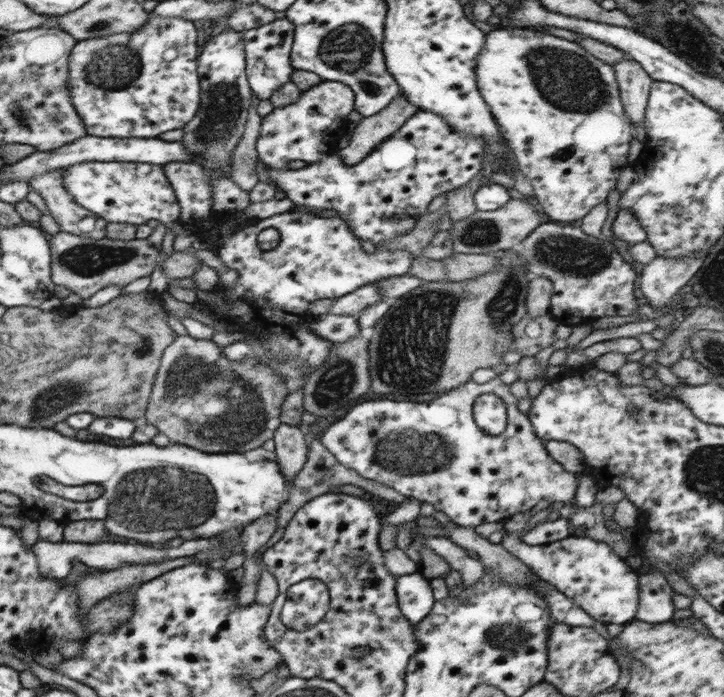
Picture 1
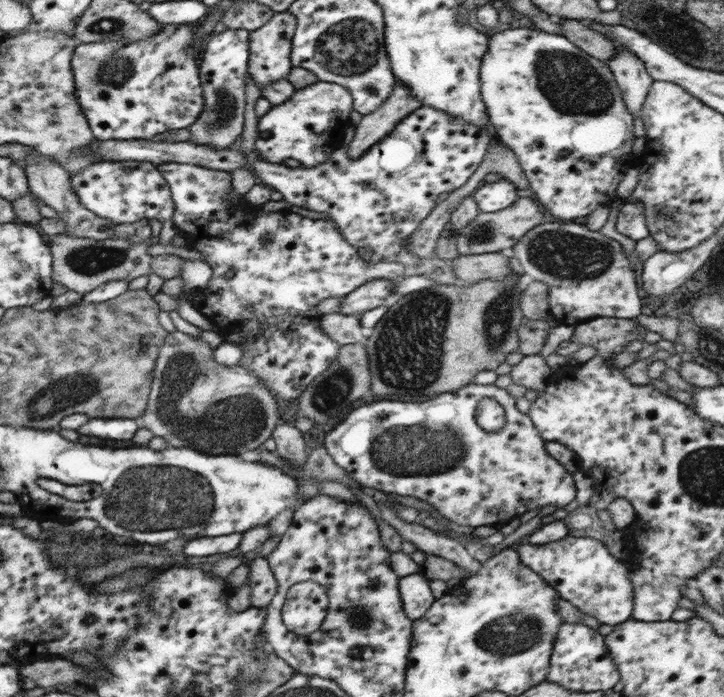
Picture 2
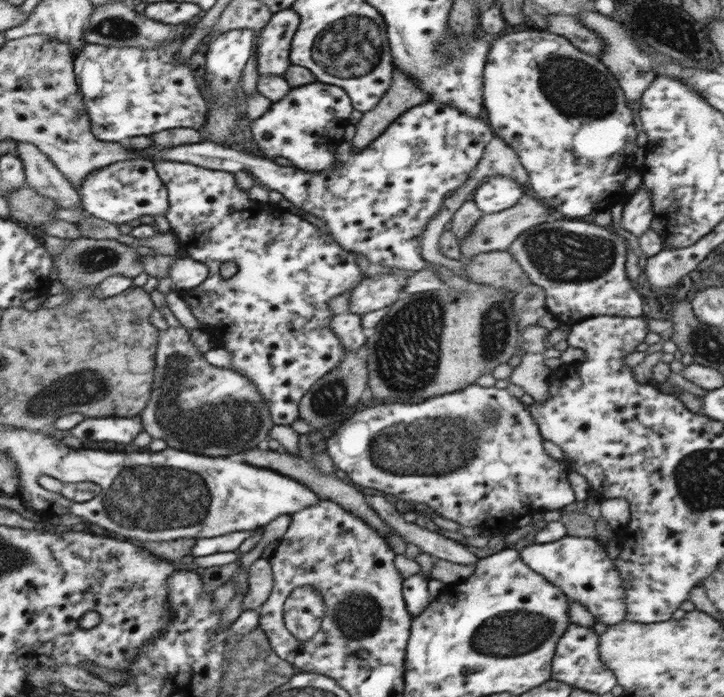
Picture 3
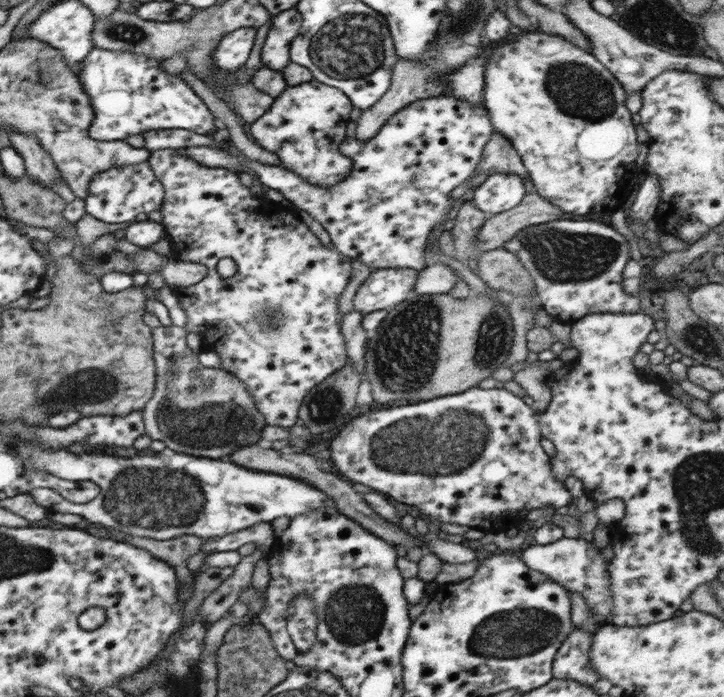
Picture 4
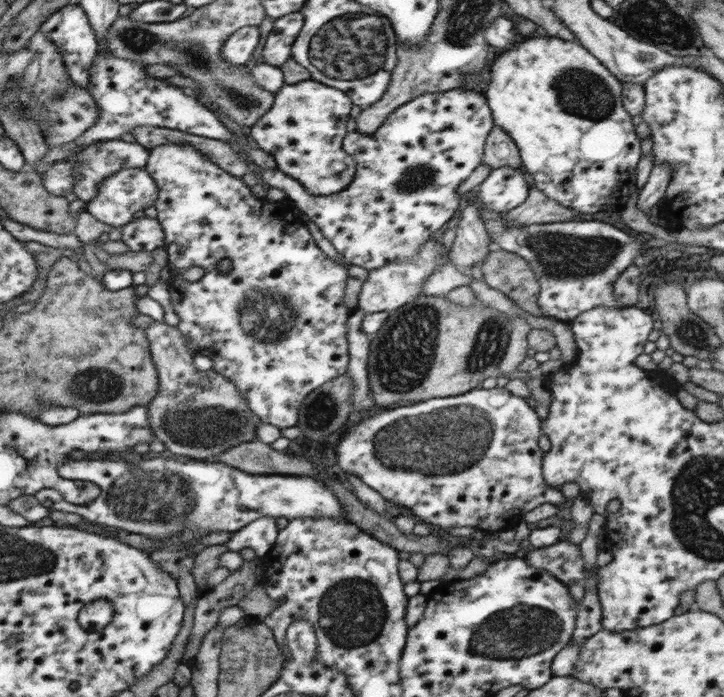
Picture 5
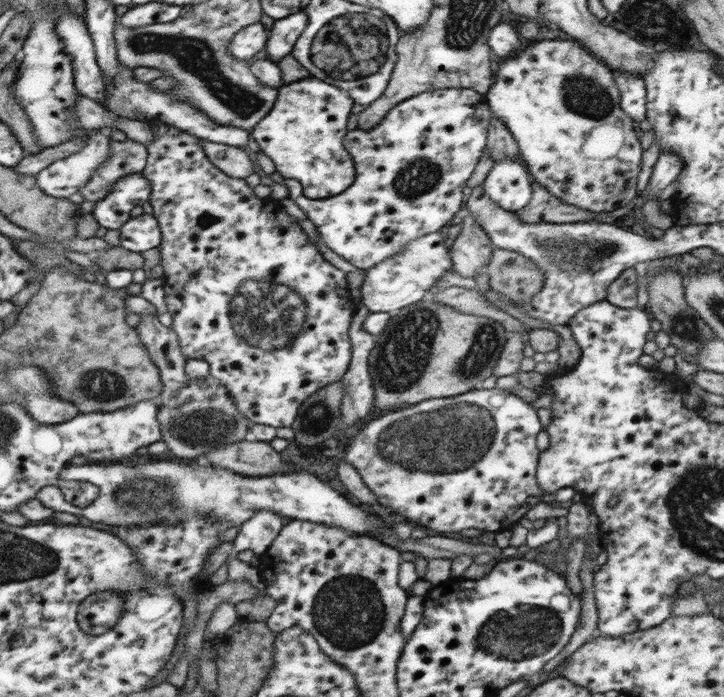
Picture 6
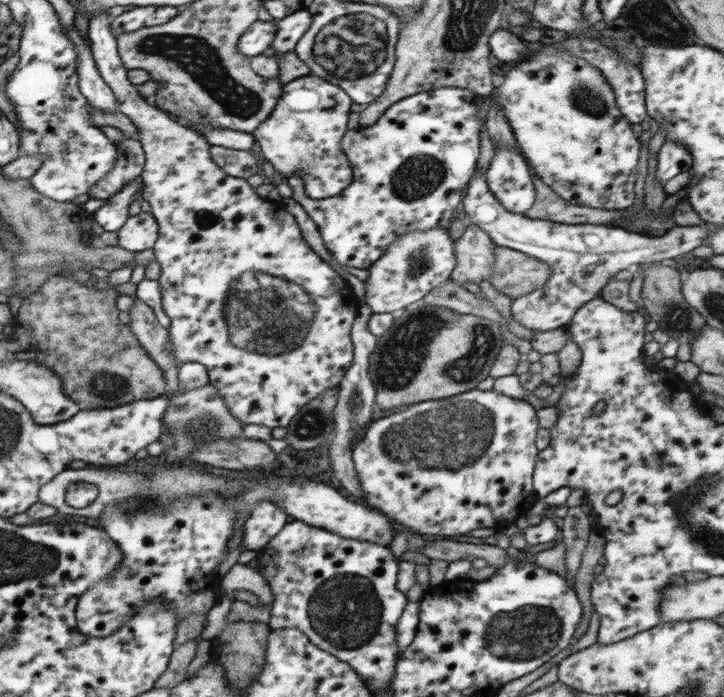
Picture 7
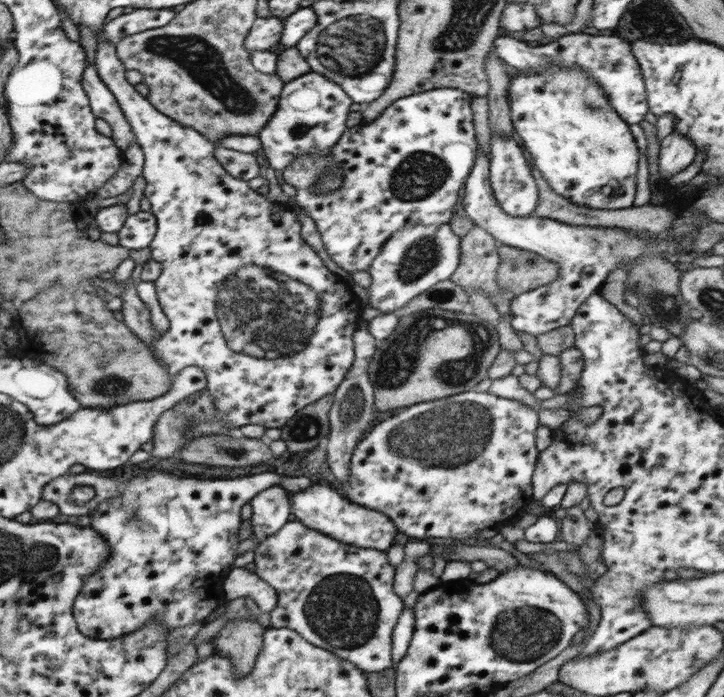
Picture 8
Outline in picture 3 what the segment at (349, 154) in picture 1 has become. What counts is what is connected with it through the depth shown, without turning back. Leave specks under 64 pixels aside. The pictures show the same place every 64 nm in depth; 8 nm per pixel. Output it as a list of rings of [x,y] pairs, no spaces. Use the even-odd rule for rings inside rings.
[[[396,69],[386,95],[372,111],[364,113],[360,122],[355,125],[356,136],[351,141],[352,147],[360,152],[377,140],[400,115],[427,101],[429,97],[420,91],[416,80]]]

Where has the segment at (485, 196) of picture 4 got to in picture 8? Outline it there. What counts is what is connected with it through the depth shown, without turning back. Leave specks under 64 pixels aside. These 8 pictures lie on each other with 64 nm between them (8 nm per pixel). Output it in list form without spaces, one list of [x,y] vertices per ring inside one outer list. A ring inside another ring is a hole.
[[[494,135],[491,138],[489,181],[498,204],[510,216],[530,217],[536,212],[539,190],[531,168],[524,158],[524,151],[512,137]]]

